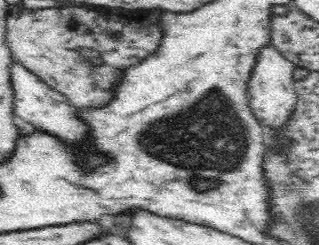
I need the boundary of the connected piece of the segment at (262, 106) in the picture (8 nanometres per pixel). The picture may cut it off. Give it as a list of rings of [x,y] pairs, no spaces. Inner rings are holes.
[[[266,44],[259,48],[255,56],[252,70],[245,80],[248,105],[253,115],[260,121],[262,126],[269,130],[276,130],[287,119],[287,114],[294,108],[295,94],[293,94],[293,71],[295,64],[284,57],[273,44]]]

